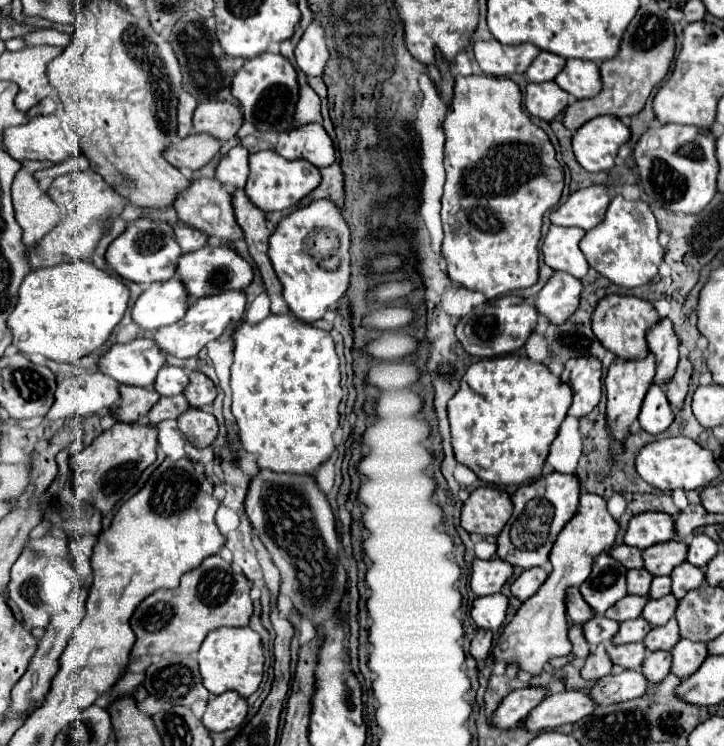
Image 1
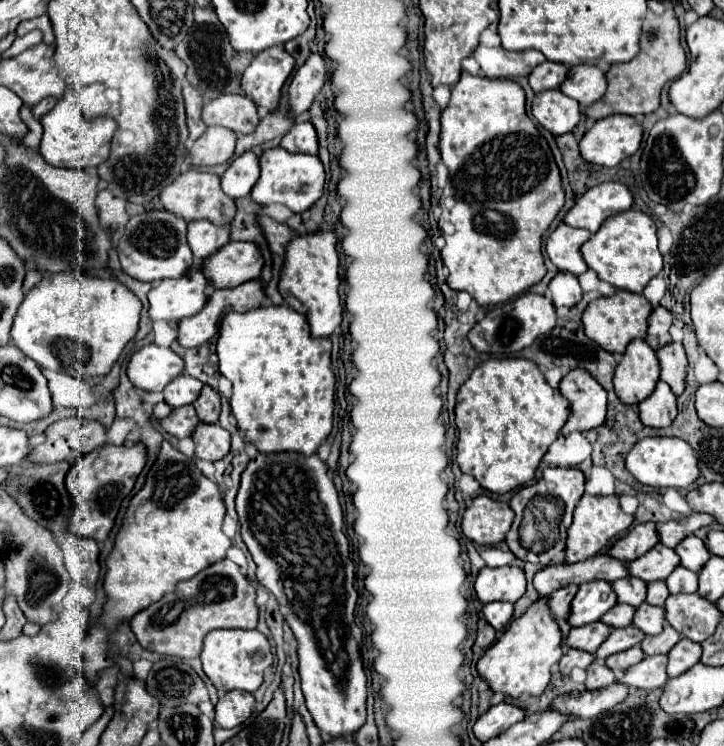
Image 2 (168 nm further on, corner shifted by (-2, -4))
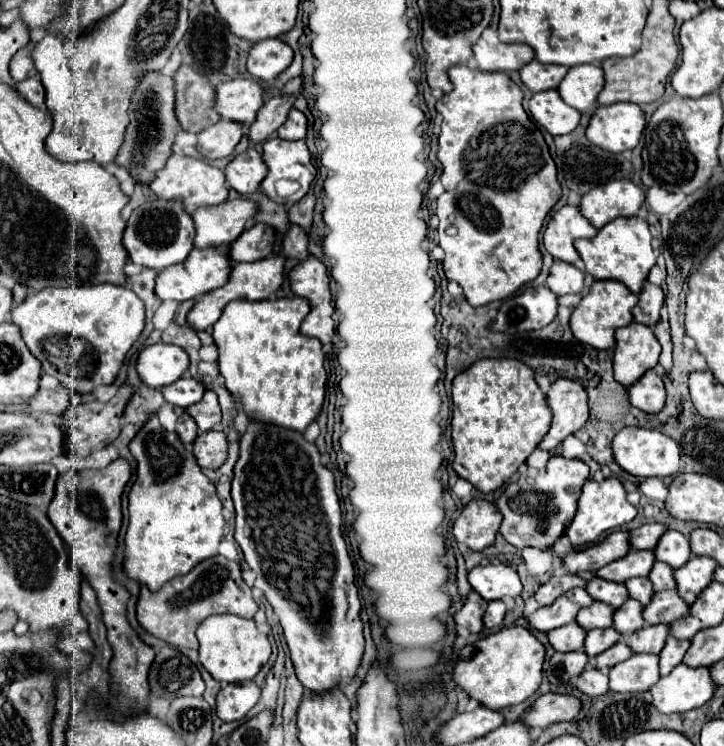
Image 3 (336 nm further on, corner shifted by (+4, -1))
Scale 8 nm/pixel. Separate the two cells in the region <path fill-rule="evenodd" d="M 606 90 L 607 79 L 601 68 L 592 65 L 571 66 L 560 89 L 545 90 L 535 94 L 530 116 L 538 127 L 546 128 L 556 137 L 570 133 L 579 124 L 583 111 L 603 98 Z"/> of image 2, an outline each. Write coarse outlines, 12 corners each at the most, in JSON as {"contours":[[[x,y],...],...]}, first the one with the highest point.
{"contours":[[[571,66],[559,90],[584,111],[604,97],[598,66]],[[559,89],[537,92],[531,117],[558,137],[583,110]]]}

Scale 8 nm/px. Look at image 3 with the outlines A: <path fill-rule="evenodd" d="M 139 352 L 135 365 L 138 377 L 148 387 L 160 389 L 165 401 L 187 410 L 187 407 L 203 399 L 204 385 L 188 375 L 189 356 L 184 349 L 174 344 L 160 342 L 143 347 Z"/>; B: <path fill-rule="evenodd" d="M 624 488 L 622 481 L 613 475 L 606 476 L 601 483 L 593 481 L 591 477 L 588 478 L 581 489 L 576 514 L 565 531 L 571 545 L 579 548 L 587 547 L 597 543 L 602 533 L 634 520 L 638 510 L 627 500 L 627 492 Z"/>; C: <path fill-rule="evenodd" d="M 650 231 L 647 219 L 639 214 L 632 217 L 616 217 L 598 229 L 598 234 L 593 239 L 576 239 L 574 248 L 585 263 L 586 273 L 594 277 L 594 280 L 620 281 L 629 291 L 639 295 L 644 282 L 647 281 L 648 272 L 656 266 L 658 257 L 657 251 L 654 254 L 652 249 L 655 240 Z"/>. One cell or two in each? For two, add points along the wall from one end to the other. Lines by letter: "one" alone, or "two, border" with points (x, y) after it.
A: two, border (187, 375), (180, 376), (159, 388)
B: one
C: one

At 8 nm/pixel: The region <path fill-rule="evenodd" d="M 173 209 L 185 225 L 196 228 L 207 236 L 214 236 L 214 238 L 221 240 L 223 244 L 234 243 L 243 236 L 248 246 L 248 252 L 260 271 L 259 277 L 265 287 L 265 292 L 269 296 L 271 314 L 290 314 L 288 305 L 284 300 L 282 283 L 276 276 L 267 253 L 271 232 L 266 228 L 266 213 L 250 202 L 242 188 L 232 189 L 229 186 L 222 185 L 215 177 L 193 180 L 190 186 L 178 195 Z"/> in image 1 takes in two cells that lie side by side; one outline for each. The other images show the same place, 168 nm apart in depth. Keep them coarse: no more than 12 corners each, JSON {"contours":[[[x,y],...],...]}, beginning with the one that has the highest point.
{"contours":[[[191,181],[173,209],[185,225],[223,244],[243,236],[232,188]],[[232,189],[236,222],[260,271],[271,314],[289,315],[267,253],[266,213]]]}

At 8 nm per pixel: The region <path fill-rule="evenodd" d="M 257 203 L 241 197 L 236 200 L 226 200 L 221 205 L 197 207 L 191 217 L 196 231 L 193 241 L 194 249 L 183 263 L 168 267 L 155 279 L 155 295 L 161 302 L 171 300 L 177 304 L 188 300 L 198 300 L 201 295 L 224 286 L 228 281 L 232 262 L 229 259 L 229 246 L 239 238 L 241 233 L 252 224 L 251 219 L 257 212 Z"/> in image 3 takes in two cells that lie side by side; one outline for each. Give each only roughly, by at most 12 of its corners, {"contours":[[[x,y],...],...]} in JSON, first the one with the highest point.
{"contours":[[[245,197],[191,214],[195,249],[230,246],[252,224]],[[229,246],[192,249],[155,279],[161,302],[198,300],[224,286]]]}

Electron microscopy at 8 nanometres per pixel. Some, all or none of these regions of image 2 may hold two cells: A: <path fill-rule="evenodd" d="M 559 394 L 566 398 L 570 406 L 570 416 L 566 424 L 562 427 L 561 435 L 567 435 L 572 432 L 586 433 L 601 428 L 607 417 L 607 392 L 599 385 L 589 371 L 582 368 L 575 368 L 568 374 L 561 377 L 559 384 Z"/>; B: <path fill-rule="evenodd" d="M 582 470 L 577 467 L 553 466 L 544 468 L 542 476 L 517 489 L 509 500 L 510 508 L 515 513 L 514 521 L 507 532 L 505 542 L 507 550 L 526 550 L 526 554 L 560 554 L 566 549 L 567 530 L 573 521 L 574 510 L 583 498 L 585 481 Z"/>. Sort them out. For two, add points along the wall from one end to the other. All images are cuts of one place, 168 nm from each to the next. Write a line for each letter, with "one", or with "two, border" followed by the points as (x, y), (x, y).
A: one
B: one

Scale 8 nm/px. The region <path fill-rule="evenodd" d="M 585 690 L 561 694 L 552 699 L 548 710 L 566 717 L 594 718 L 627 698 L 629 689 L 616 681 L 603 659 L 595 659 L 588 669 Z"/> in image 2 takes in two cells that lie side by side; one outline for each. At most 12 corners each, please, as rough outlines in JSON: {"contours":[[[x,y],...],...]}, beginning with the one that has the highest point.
{"contours":[[[603,659],[588,669],[585,689],[607,688],[616,681]],[[617,681],[555,696],[548,710],[594,718],[626,699]]]}

